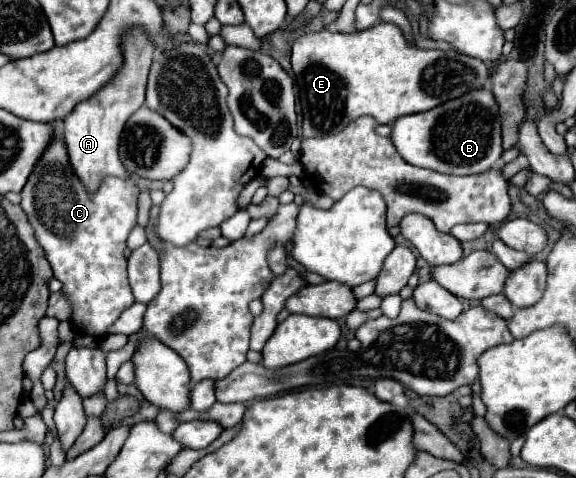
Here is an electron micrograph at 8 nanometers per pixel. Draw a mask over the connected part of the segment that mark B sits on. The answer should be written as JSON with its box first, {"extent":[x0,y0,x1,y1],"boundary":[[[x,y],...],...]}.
{"extent":[392,89,502,175],"boundary":[[[488,89],[466,93],[426,113],[412,113],[396,119],[392,141],[398,153],[416,167],[448,175],[474,175],[492,169],[502,153],[500,113]]]}

